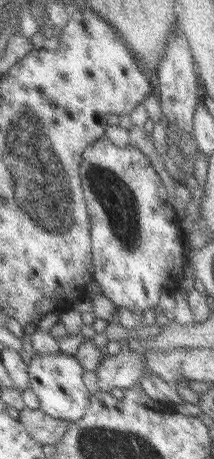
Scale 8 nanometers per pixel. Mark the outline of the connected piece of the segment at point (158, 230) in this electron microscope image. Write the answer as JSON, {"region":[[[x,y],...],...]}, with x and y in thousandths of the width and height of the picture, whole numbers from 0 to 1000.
{"region":[[[481,296],[411,316],[369,355],[379,410],[416,464],[425,610],[533,669],[589,669],[636,686],[720,673],[762,634],[808,632],[836,621],[827,599],[864,569],[874,540],[818,460],[780,440],[766,405],[710,368],[701,353],[636,320],[589,316],[551,322]]]}

